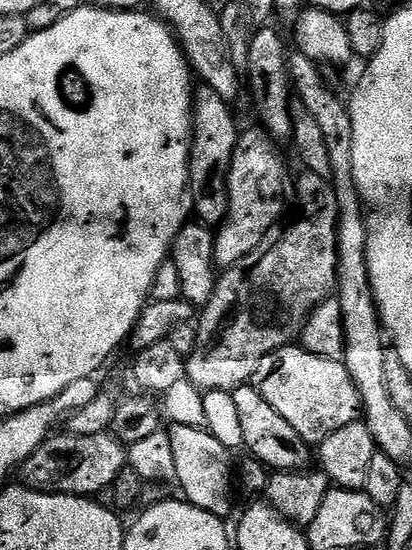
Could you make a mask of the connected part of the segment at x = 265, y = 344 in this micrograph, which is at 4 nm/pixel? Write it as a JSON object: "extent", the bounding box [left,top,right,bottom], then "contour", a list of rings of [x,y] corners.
{"extent":[186,173,338,393],"contour":[[[302,173],[298,179],[298,188],[293,188],[292,203],[294,207],[281,221],[274,224],[268,229],[268,233],[260,241],[260,245],[256,245],[256,249],[252,249],[252,253],[248,253],[248,257],[244,257],[236,264],[235,267],[225,268],[219,274],[218,284],[214,290],[212,301],[208,301],[208,305],[201,308],[200,314],[196,319],[198,332],[196,333],[196,345],[194,351],[186,359],[186,378],[189,379],[191,385],[197,387],[199,391],[205,393],[207,391],[228,391],[234,392],[238,387],[249,384],[253,380],[256,373],[256,365],[260,365],[260,361],[264,361],[264,357],[268,357],[268,353],[272,353],[281,347],[291,346],[301,336],[302,326],[310,320],[310,314],[325,301],[335,294],[338,285],[338,206],[334,197],[334,191],[331,184],[320,176]]]}

